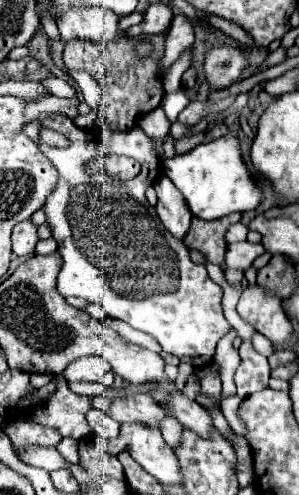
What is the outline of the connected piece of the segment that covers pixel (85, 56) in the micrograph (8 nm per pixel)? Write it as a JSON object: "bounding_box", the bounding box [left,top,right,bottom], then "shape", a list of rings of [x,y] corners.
{"bounding_box":[63,34,165,130],"shape":[[[123,34],[111,46],[101,46],[101,44],[93,44],[93,42],[85,42],[85,40],[71,40],[65,44],[63,62],[69,70],[83,70],[95,78],[95,82],[103,90],[103,100],[101,100],[103,114],[101,116],[105,118],[109,128],[117,128],[119,112],[121,112],[121,130],[127,130],[127,128],[135,126],[135,120],[139,116],[161,106],[163,84],[159,78],[159,60],[163,56],[163,42],[165,42],[163,34],[153,36],[151,38],[151,46],[153,46],[151,56],[139,58],[137,54],[131,56],[131,52],[127,52],[127,50],[133,50],[133,40]]]}

